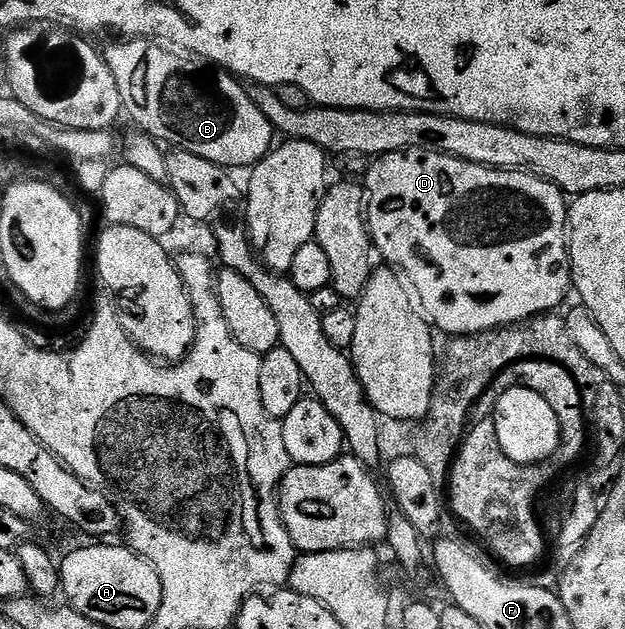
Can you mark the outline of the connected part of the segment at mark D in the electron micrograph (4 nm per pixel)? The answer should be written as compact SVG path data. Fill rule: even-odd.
M426 149L395 151L376 158L370 165L373 166L370 167L365 181L363 180L363 188L367 194L367 224L374 250L379 254L380 260L381 257L385 260L382 262L386 266L403 274L404 280L411 286L419 305L419 300L421 300L420 308L434 330L442 329L445 335L465 337L469 334L487 332L490 329L501 329L505 325L528 321L529 318L536 318L542 314L552 314L557 309L556 305L568 293L571 293L567 248L569 205L566 194L562 193L559 187L530 173L520 173L517 169L492 169L479 163L467 163L463 159L455 159L446 153L428 153Z

